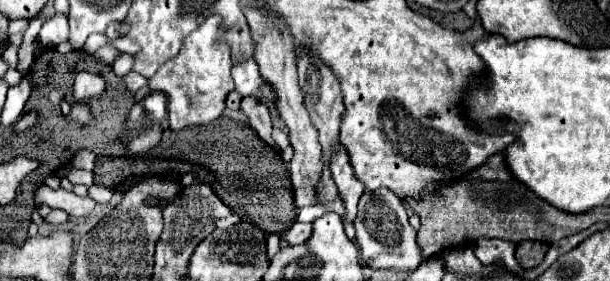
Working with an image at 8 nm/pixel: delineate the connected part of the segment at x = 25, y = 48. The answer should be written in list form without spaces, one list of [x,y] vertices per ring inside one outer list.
[[[39,18],[31,20],[29,28],[27,28],[25,34],[23,34],[23,44],[19,46],[19,62],[17,62],[17,70],[19,70],[23,76],[29,72],[29,68],[31,68],[31,64],[33,64],[33,52],[35,52],[33,40],[35,40],[35,36],[39,34],[41,24],[43,24],[43,22],[41,22]]]

